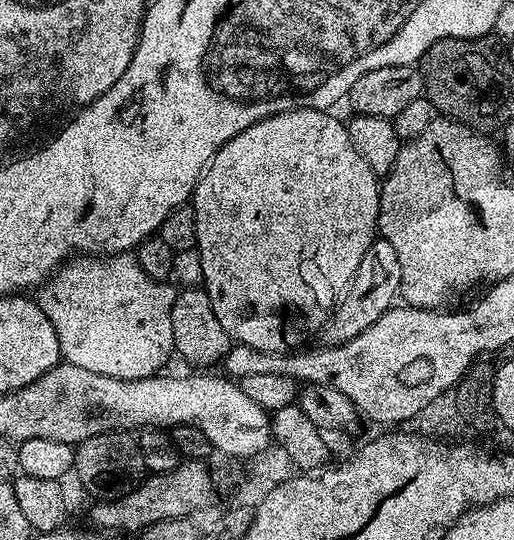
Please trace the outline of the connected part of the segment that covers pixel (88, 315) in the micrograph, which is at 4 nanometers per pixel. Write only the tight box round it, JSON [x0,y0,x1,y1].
[38,254,178,379]

